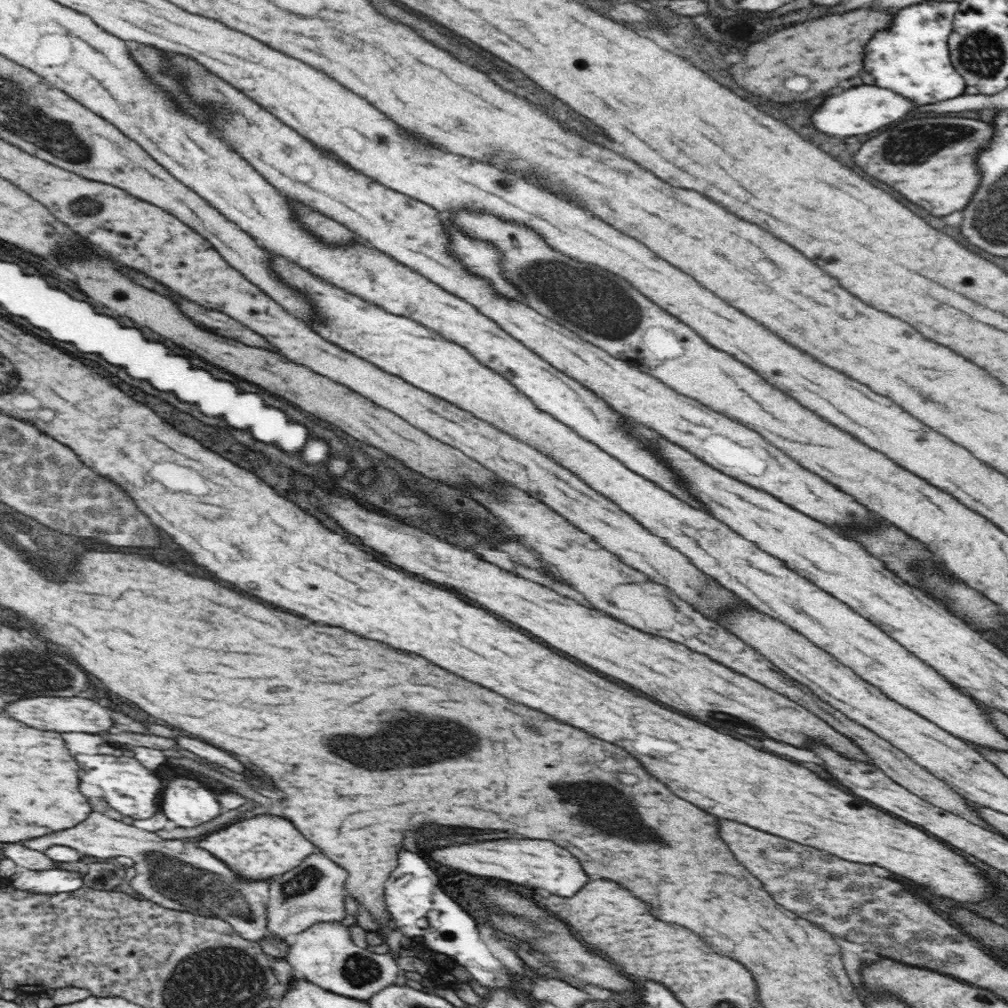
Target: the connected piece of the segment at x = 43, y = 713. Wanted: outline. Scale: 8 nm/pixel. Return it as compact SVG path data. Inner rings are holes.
M38 696L38 698L24 698L24 700L18 700L18 702L12 702L6 706L6 716L10 718L16 718L32 728L38 728L38 730L54 730L54 732L88 732L88 734L100 734L100 732L108 732L112 726L114 726L114 720L112 720L112 712L116 710L110 710L110 708L104 708L100 706L98 702L90 700L90 698L56 698L56 696Z

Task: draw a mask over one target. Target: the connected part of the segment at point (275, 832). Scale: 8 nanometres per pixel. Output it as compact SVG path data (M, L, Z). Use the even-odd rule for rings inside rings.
M256 814L236 824L230 824L228 828L206 836L197 845L228 864L233 870L229 872L233 872L233 876L245 882L270 881L275 876L283 875L300 866L306 856L316 852L316 846L310 844L290 820L280 816L266 816L266 814Z

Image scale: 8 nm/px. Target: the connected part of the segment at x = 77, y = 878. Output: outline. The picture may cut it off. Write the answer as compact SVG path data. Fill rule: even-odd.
M19 870L20 874L12 875L12 884L16 889L36 892L36 894L58 894L72 892L83 887L83 875L67 870Z

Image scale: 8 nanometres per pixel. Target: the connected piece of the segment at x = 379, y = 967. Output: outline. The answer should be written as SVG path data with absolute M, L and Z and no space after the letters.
M332 921L313 924L304 932L292 936L286 958L294 968L295 978L306 979L324 990L368 1002L373 994L396 980L399 971L396 954L406 939L398 928L390 929L388 925L381 924L379 930L392 948L390 954L378 955L357 946L350 937L349 927L344 926L342 921Z

